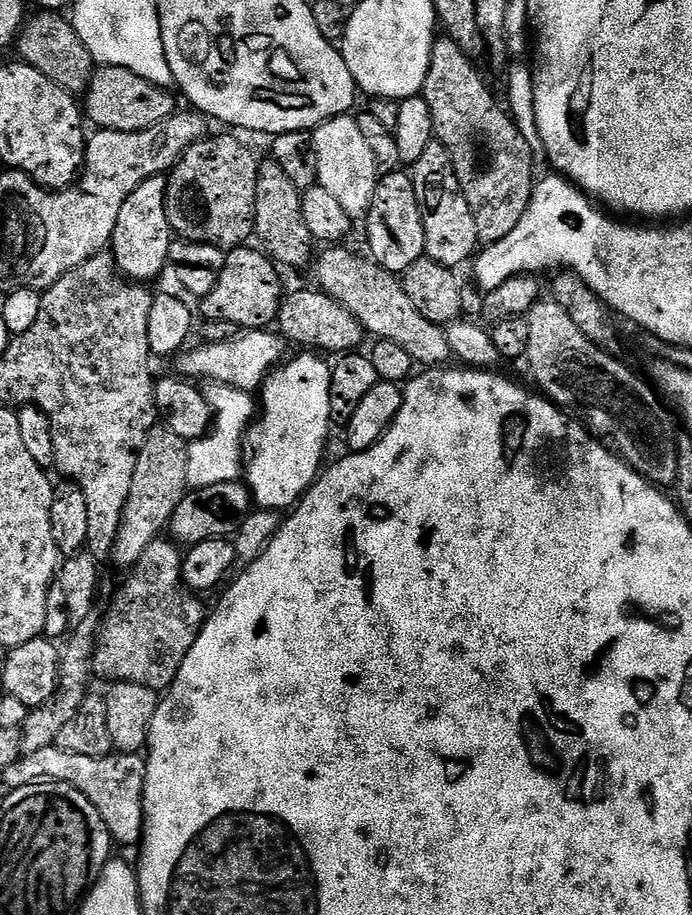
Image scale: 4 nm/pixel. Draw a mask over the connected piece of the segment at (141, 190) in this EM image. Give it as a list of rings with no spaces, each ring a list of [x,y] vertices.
[[[167,175],[142,182],[142,186],[138,186],[138,190],[126,198],[122,210],[118,210],[118,226],[114,226],[110,251],[121,272],[133,282],[152,282],[148,280],[154,279],[163,268],[169,267],[168,251],[174,233],[170,218],[166,218],[167,185]]]

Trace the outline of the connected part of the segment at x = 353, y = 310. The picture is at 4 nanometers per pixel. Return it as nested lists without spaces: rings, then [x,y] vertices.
[[[348,246],[325,247],[325,252],[315,257],[319,291],[344,304],[369,337],[402,346],[402,350],[406,350],[417,365],[424,364],[420,366],[425,369],[447,365],[453,359],[447,331],[441,325],[422,318],[422,314],[414,310],[414,302],[406,298],[403,283],[393,273],[387,272],[367,255],[359,256],[344,247]]]

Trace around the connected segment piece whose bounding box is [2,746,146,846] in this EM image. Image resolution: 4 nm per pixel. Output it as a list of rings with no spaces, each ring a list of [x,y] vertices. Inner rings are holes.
[[[55,746],[46,750],[30,752],[20,757],[18,762],[2,769],[5,789],[11,790],[39,784],[41,782],[59,782],[77,788],[98,810],[102,822],[106,822],[106,830],[117,845],[141,843],[144,834],[144,765],[145,757],[140,754],[113,754],[102,758],[86,758],[86,754],[70,754]]]

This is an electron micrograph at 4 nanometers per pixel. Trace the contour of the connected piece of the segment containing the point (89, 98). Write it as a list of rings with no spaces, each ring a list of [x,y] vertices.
[[[105,64],[93,71],[88,91],[82,100],[82,108],[87,119],[96,123],[97,129],[105,128],[119,132],[150,130],[150,126],[158,126],[158,122],[170,118],[173,112],[177,111],[177,97],[172,97],[172,94],[167,88],[146,82],[146,78],[138,78],[134,70]]]

